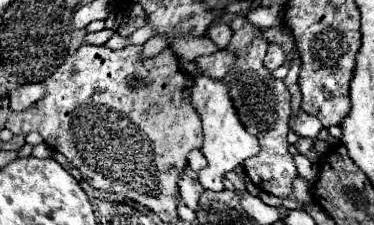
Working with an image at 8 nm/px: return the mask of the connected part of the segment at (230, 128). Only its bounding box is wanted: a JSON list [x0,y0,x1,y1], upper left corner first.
[192,75,260,191]

